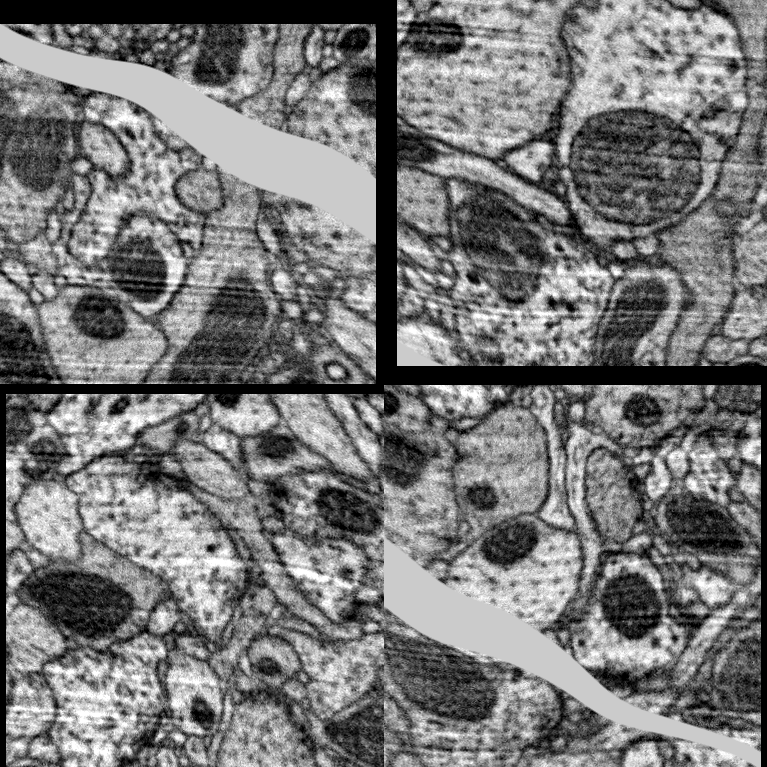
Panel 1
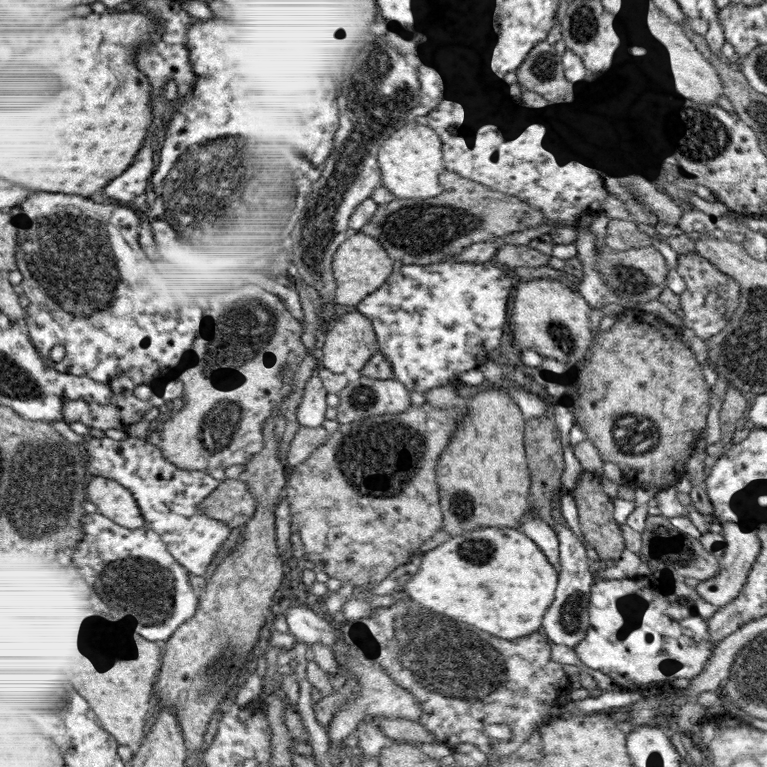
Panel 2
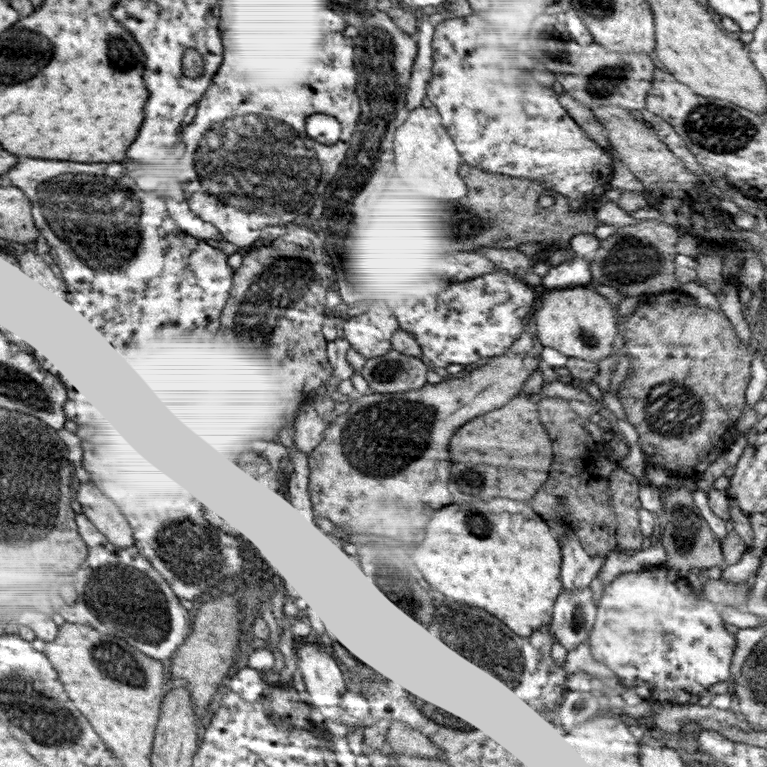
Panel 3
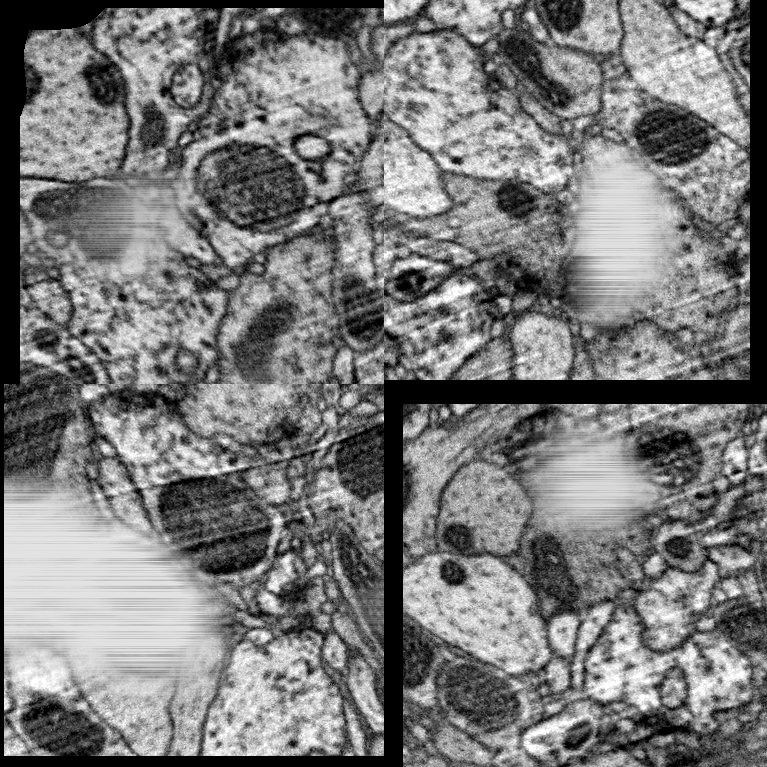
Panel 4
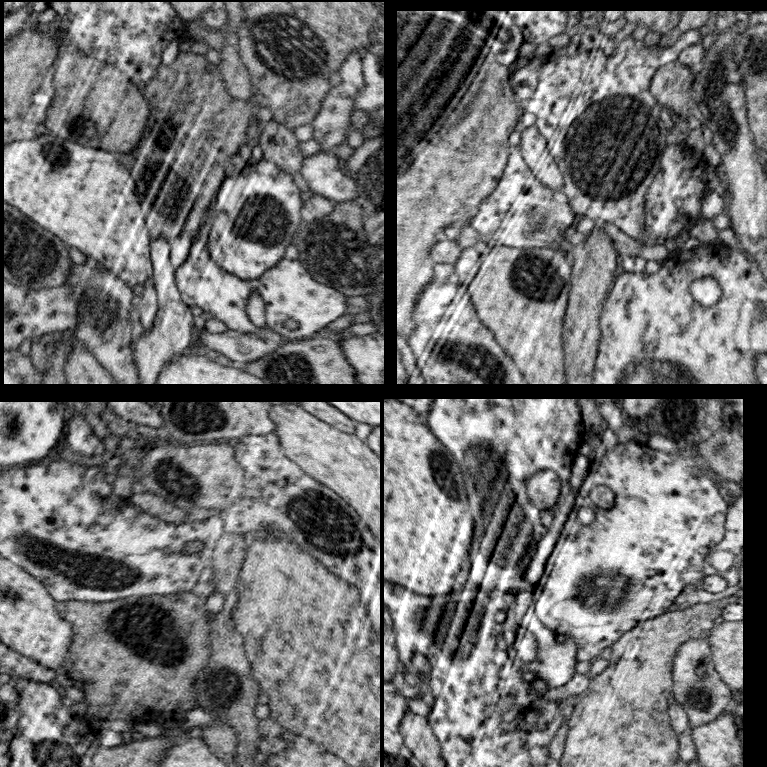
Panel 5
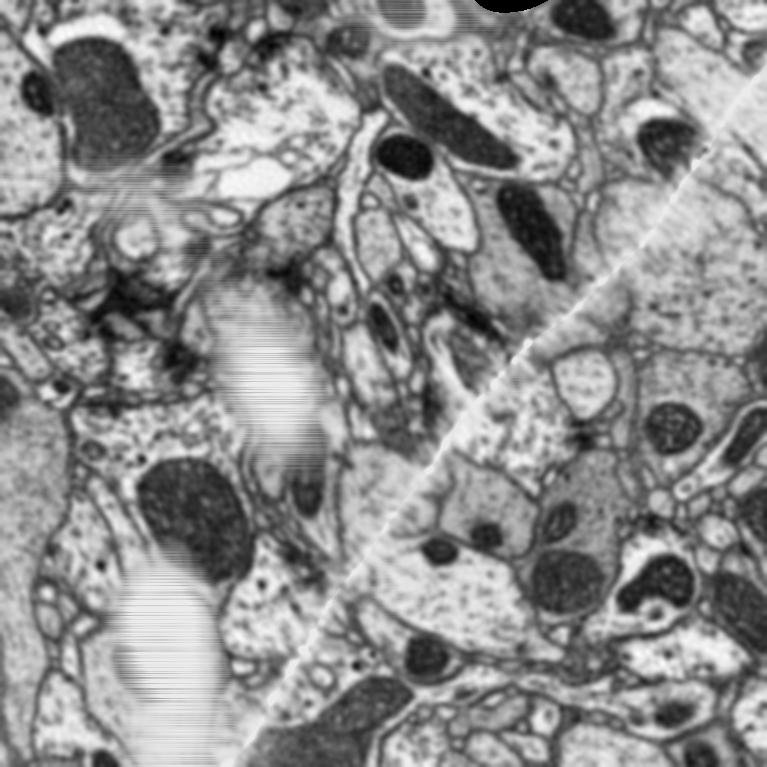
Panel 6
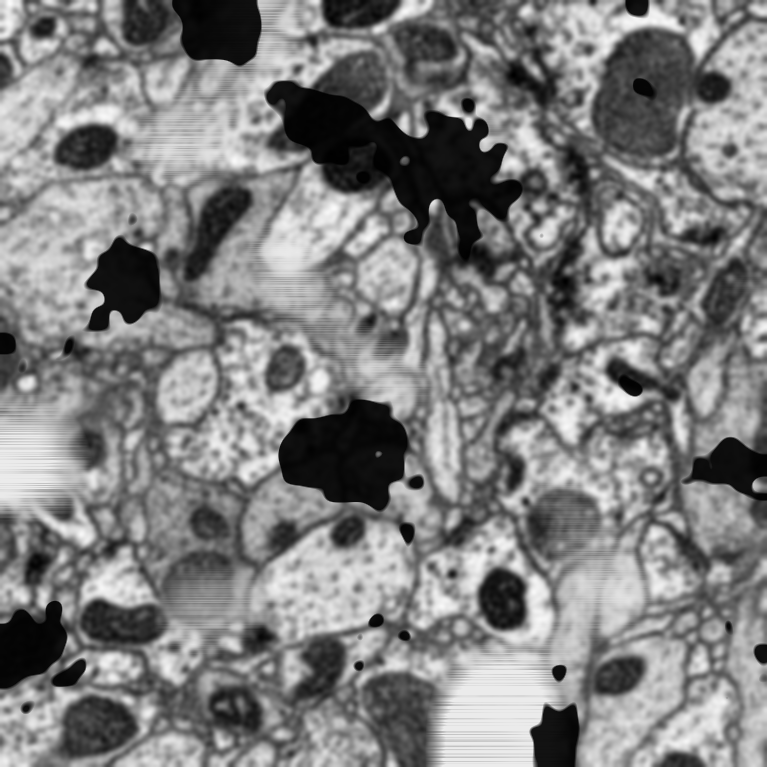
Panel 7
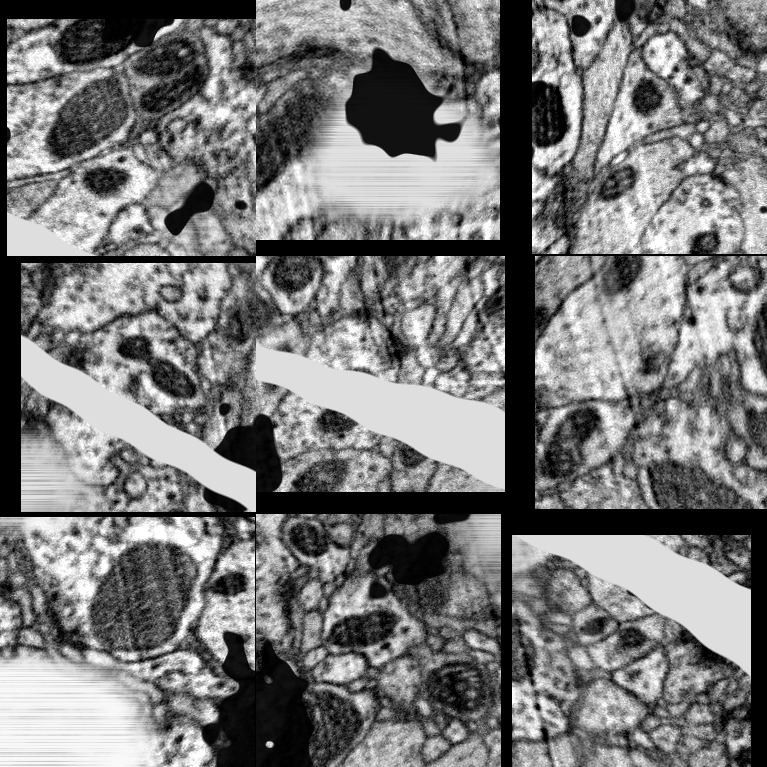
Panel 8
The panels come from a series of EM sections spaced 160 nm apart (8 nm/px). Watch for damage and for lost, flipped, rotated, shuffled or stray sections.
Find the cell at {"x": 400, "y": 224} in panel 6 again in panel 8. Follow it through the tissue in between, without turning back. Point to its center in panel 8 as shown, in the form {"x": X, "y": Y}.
{"x": 133, "y": 222}

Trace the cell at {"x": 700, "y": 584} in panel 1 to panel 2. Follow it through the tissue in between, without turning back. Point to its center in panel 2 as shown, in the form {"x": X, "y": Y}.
{"x": 742, "y": 543}

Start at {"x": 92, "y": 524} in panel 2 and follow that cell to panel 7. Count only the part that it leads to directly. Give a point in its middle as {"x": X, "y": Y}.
{"x": 673, "y": 569}

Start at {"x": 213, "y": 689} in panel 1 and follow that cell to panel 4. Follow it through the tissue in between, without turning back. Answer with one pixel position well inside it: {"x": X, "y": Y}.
{"x": 543, "y": 356}

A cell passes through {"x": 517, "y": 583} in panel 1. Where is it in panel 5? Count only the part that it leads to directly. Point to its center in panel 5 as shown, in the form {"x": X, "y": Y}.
{"x": 86, "y": 197}

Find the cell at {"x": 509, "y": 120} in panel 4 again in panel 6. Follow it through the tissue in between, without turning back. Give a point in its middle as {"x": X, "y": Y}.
{"x": 450, "y": 96}

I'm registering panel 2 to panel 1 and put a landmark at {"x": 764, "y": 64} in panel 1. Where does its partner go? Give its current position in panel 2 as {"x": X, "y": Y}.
{"x": 353, "y": 86}

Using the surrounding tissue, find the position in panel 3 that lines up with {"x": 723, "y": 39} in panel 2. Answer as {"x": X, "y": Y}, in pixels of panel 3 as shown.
{"x": 751, "y": 37}

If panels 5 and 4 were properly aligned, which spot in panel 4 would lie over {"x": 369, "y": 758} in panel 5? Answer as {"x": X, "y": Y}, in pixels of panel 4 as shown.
{"x": 708, "y": 339}

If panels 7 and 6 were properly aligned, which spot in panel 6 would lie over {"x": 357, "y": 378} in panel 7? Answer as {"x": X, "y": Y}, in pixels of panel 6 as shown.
{"x": 411, "y": 376}

